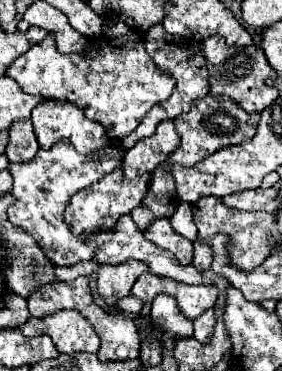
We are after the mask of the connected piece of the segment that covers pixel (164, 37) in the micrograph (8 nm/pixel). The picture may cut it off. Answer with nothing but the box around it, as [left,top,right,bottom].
[121,25,209,149]

